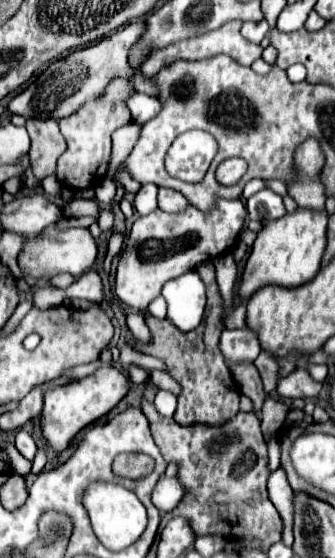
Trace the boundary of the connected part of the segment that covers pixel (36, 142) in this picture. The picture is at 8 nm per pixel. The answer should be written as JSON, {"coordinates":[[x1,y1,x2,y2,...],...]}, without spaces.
{"coordinates":[[27,119,27,131,31,135,29,161,33,165,31,167,33,175,37,179,53,175,59,155,67,149,57,121,53,121,53,119,49,119,49,121]]}

